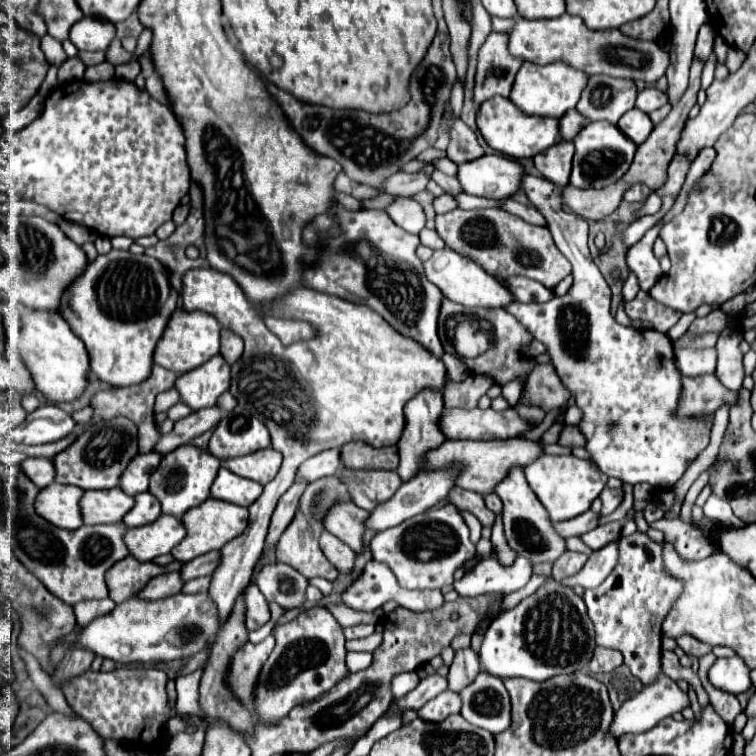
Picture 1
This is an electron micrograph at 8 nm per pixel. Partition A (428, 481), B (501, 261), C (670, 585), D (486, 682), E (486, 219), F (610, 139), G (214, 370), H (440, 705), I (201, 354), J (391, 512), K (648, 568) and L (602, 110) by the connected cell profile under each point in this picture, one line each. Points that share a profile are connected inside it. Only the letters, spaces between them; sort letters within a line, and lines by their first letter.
A J
B E
C K
D
F
G
H
I
L

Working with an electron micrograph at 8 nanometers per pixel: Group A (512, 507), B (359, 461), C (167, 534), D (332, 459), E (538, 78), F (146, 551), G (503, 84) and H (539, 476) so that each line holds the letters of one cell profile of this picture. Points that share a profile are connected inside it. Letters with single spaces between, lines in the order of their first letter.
A
B
C F
D
E
G
H

